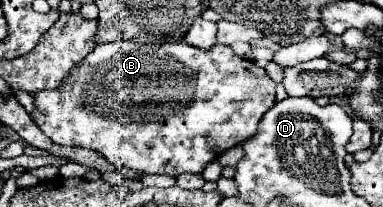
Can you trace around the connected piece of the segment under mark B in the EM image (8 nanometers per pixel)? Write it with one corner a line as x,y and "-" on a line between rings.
117,41
97,45
93,53
73,67
59,89
35,93
37,111
31,117
53,143
93,149
115,167
177,177
181,173
201,175
205,165
225,149
249,139
273,103
275,83
265,69
249,59
237,57
223,43
215,43
211,49
199,49
185,41
163,45

